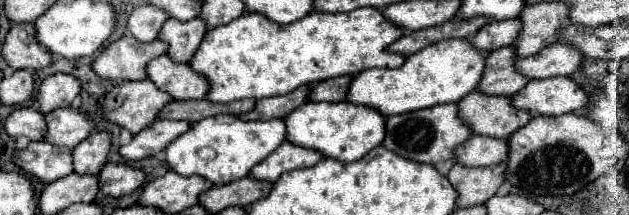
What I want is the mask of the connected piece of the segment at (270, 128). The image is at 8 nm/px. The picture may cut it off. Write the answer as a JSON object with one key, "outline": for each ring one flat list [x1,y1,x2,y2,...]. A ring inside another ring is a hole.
{"outline":[[234,115,206,117,198,123,192,123,192,129,176,137,176,141,164,149,164,161,168,169,178,175,200,175,212,185,232,183,246,177,256,163,260,163,278,145,282,145,284,133,286,129,282,119,242,121]]}

